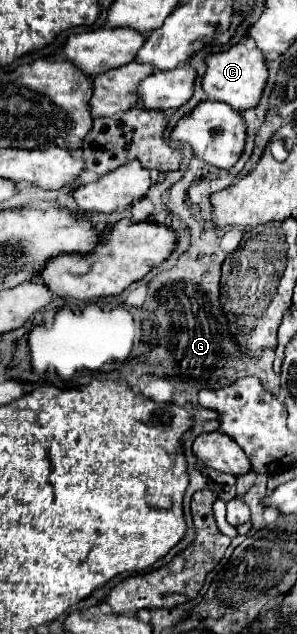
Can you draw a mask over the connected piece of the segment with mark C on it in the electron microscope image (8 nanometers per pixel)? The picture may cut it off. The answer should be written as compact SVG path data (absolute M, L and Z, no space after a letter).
M238 43L228 51L208 57L208 71L204 75L202 87L210 101L224 101L232 105L236 111L246 111L258 107L266 83L268 83L268 65L262 51L258 49L248 51L242 43Z

